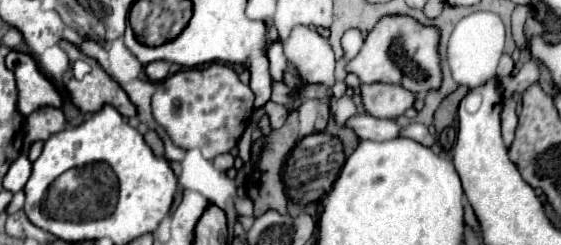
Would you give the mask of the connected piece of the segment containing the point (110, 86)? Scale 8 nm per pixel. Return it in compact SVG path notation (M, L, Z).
M61 40L59 46L67 52L69 60L85 60L91 64L91 72L83 78L83 80L69 80L65 84L71 102L81 110L81 112L91 112L93 110L101 110L105 104L111 104L119 110L121 116L125 118L133 118L137 114L135 106L131 104L131 100L127 98L127 94L123 92L123 88L89 56L85 56L75 44Z

